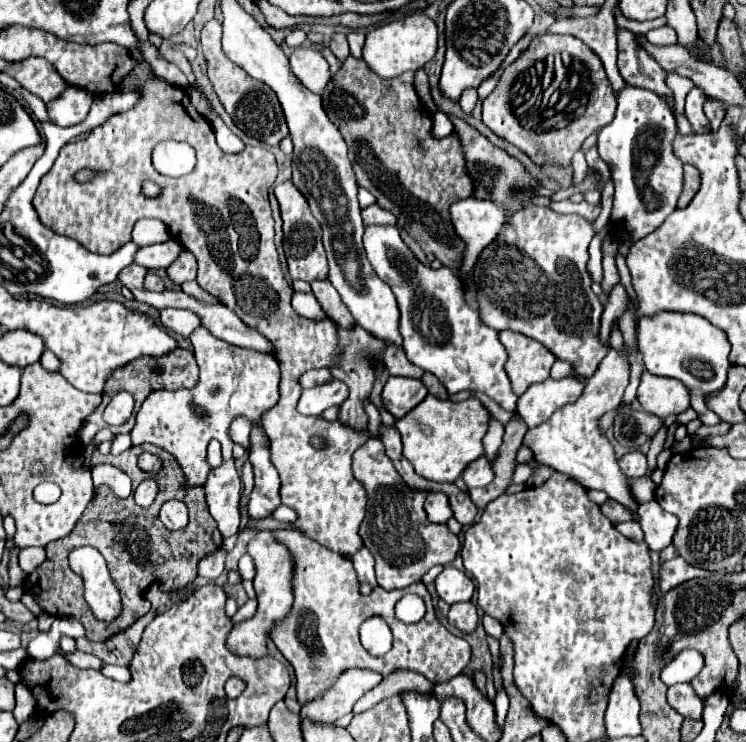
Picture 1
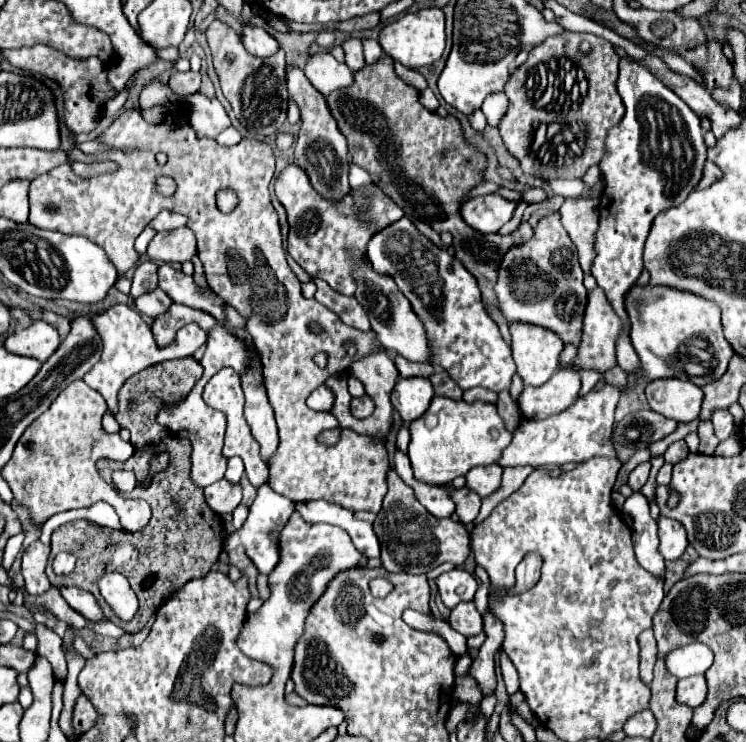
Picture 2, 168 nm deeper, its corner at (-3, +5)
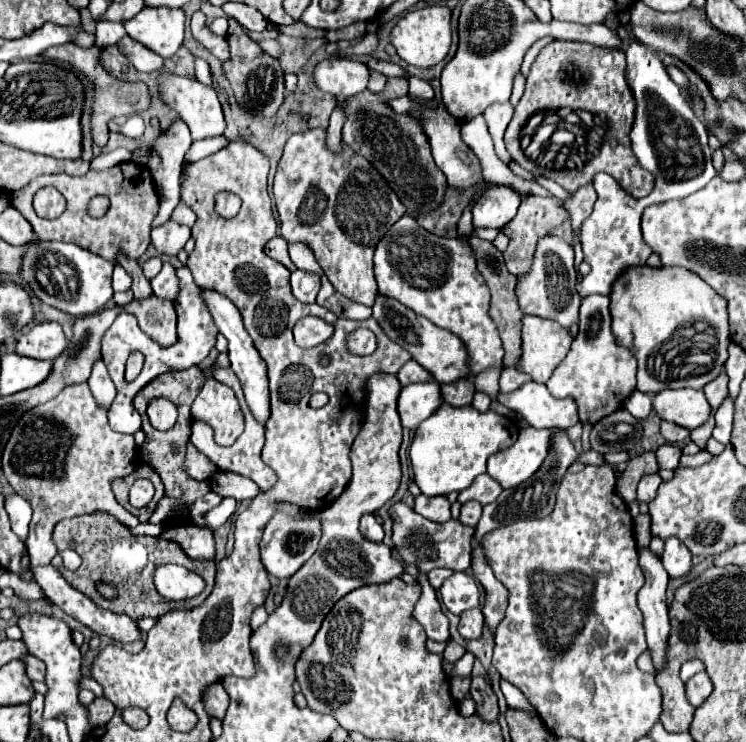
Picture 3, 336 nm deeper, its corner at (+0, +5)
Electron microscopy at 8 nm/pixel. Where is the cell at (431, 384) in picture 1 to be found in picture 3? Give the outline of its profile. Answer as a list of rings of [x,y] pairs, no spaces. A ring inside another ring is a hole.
[[[458,379],[454,383],[442,383],[442,399],[450,405],[470,405],[472,403],[472,395],[474,395],[474,383],[470,379]]]

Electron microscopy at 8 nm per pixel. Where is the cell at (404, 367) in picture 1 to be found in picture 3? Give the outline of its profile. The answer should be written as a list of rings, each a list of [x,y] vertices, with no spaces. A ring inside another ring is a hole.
[[[406,361],[404,365],[402,365],[402,369],[398,371],[398,381],[402,383],[402,385],[408,385],[408,383],[416,383],[416,381],[430,381],[432,379],[432,375],[422,367],[422,365],[418,365],[416,361]]]

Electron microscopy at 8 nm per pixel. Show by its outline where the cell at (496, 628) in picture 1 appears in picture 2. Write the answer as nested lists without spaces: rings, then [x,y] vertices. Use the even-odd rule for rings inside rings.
[[[501,653],[501,671],[503,671],[503,681],[505,681],[505,687],[507,687],[507,693],[513,695],[519,691],[519,677],[517,677],[517,671],[515,667],[511,665],[511,661]]]

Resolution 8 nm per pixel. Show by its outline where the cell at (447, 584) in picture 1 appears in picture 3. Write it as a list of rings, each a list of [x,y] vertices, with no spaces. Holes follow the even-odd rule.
[[[454,573],[444,579],[440,595],[446,609],[454,615],[460,615],[462,611],[480,605],[480,585],[468,573]]]

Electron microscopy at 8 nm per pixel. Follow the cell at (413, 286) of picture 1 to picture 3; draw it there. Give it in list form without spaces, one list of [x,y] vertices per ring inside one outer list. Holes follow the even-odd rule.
[[[404,215],[380,239],[374,253],[374,275],[380,293],[396,297],[414,313],[462,339],[470,363],[468,377],[476,377],[490,367],[504,367],[502,341],[494,321],[488,317],[490,291],[476,269],[470,247],[462,239],[432,235],[412,215]]]

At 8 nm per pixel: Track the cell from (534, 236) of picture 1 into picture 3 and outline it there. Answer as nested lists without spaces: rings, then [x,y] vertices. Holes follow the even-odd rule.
[[[556,235],[542,237],[536,245],[530,271],[524,275],[518,275],[518,281],[516,281],[514,293],[518,297],[520,311],[524,315],[536,315],[536,317],[558,321],[564,329],[570,329],[570,325],[578,321],[578,307],[580,307],[580,295],[576,289],[576,281],[578,281],[578,275],[574,269],[572,245]],[[546,285],[548,285],[548,291],[546,291]]]

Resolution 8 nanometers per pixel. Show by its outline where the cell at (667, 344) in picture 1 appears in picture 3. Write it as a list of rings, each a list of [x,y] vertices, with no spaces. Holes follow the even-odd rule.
[[[644,265],[644,267],[634,267],[624,271],[618,277],[618,281],[612,285],[610,313],[612,313],[614,335],[638,359],[636,387],[642,393],[654,395],[662,389],[692,387],[686,383],[694,383],[694,389],[702,389],[724,369],[724,363],[728,359],[726,349],[730,345],[726,299],[720,297],[714,289],[710,289],[698,275],[690,273],[688,269],[682,269],[682,267],[652,269]]]

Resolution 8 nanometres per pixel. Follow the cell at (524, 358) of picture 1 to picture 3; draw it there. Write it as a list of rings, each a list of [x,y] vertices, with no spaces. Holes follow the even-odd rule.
[[[526,315],[522,317],[522,357],[516,369],[528,373],[536,383],[546,383],[570,351],[570,343],[570,333],[556,321]]]

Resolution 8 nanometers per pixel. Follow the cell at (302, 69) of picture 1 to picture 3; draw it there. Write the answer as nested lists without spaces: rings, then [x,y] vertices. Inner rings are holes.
[[[330,57],[314,67],[314,83],[320,91],[346,99],[366,89],[368,67],[346,57]]]

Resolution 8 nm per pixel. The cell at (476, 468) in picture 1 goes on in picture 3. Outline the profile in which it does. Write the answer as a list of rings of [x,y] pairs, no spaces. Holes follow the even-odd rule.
[[[482,473],[480,477],[476,477],[476,481],[472,481],[472,485],[464,491],[460,491],[458,501],[466,503],[466,501],[478,501],[482,505],[488,505],[492,501],[498,499],[498,495],[502,493],[500,485],[496,485],[496,479],[492,479],[488,473]]]

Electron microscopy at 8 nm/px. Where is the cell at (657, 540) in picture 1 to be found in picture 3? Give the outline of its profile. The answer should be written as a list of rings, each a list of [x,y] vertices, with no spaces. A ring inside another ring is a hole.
[[[668,537],[666,545],[664,545],[662,563],[670,577],[682,577],[692,567],[692,553],[688,553],[688,547],[682,545],[682,541],[678,541],[678,537]]]

